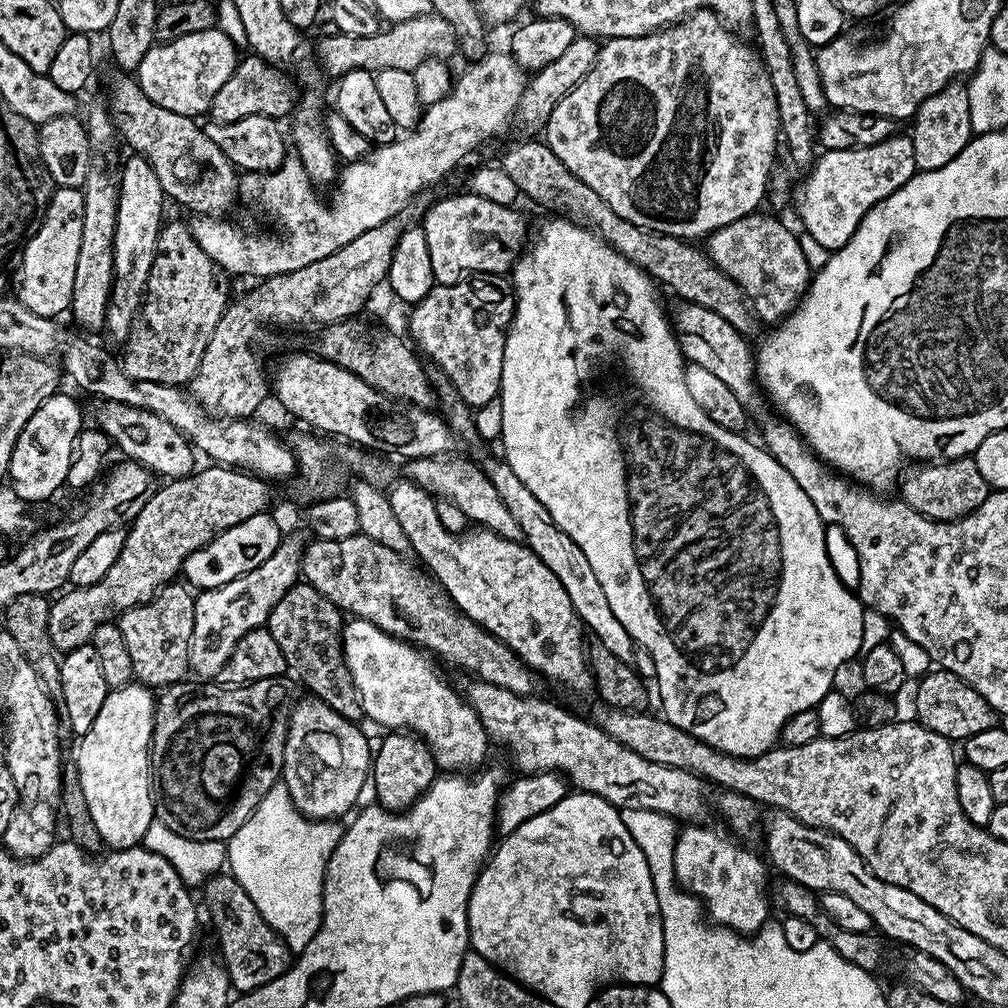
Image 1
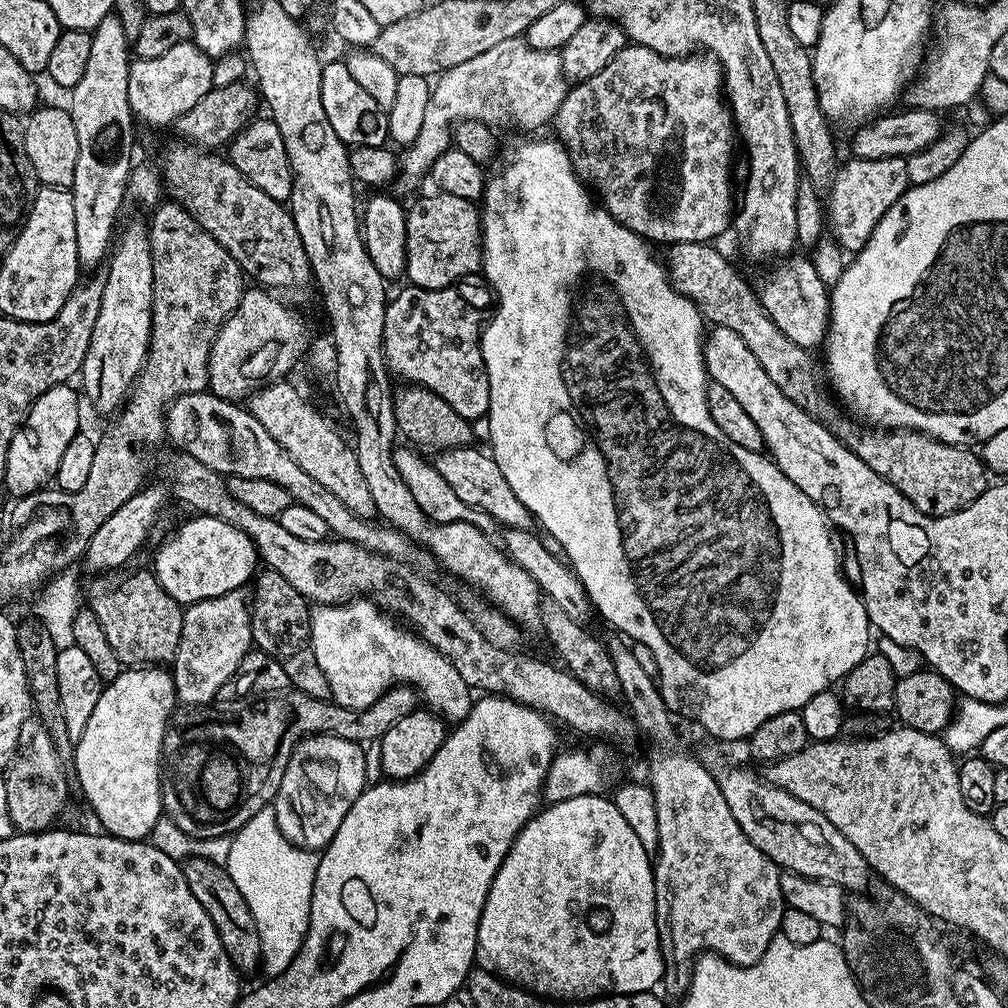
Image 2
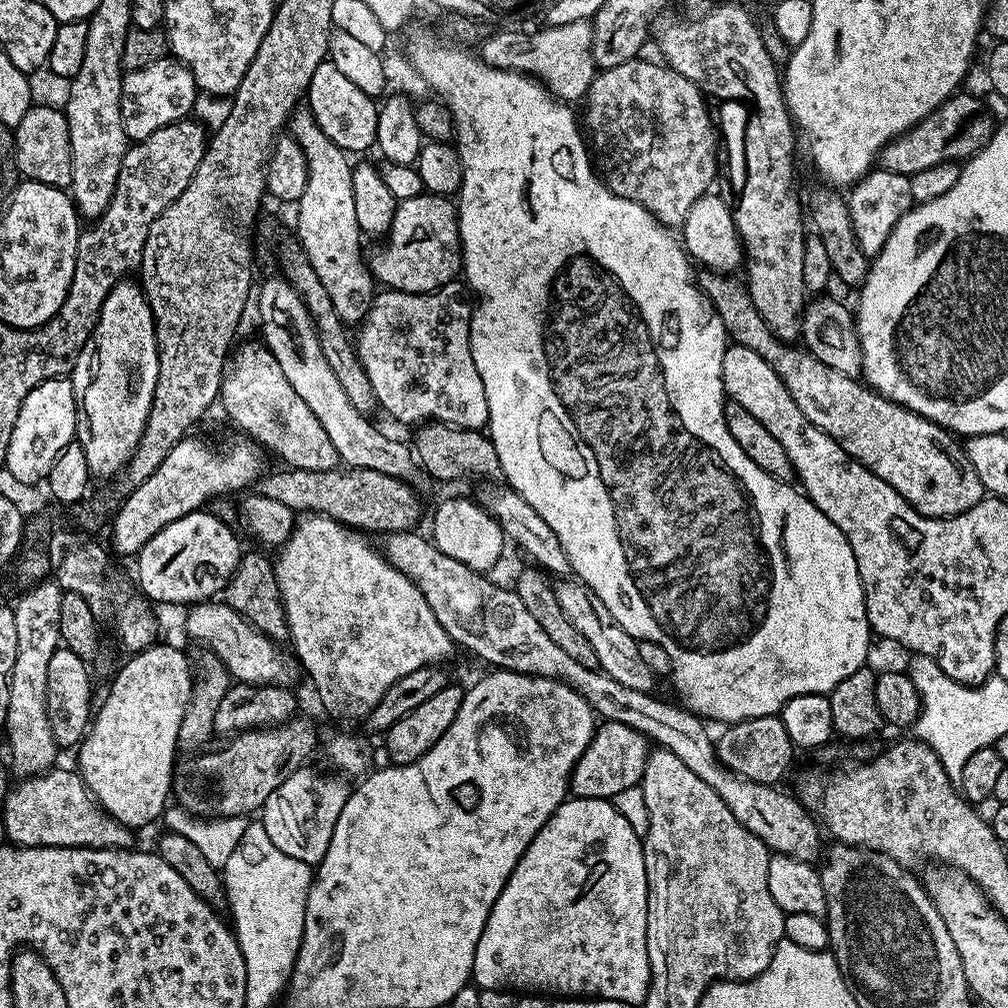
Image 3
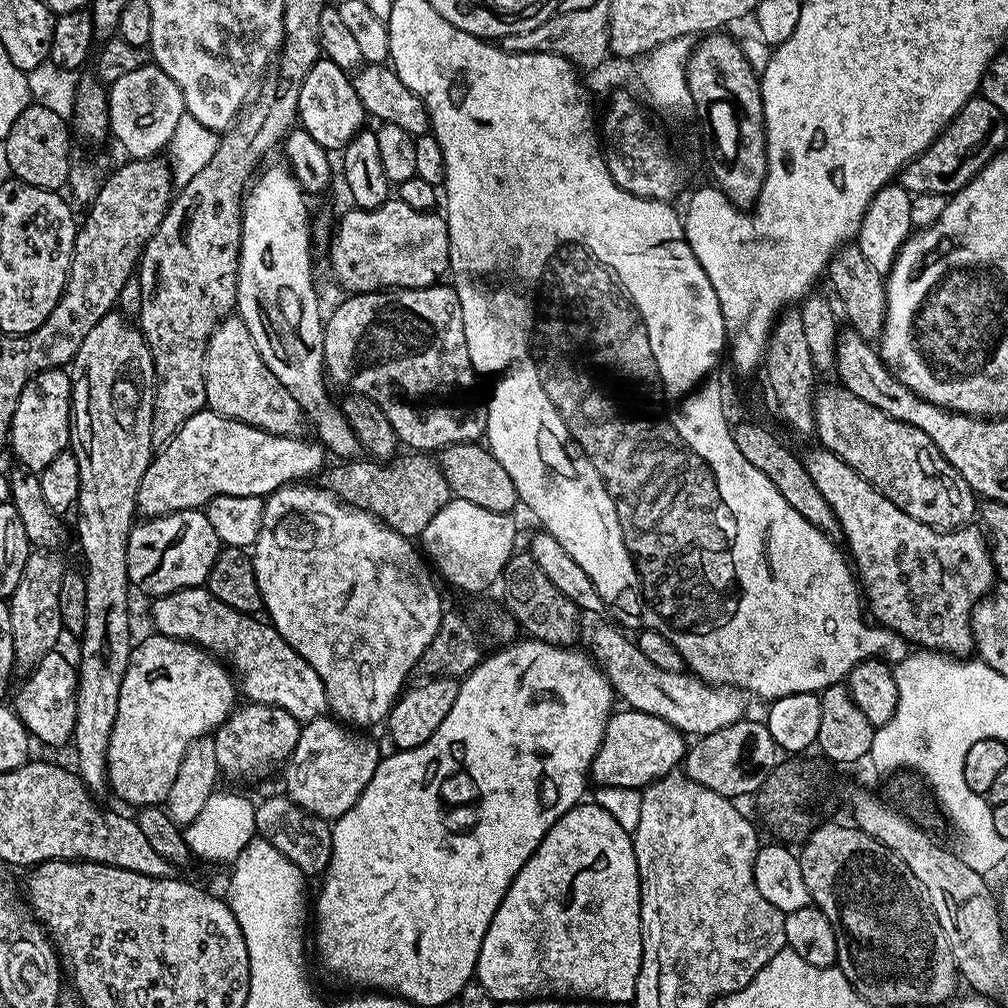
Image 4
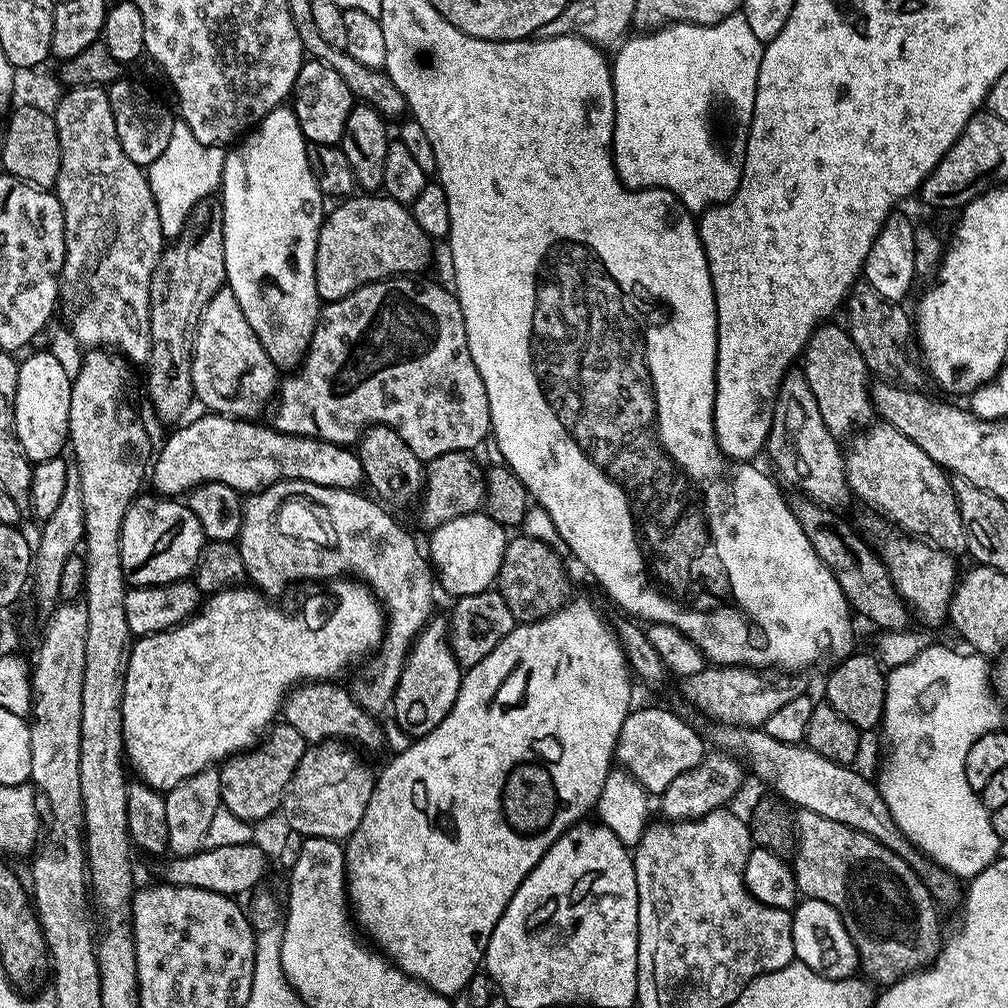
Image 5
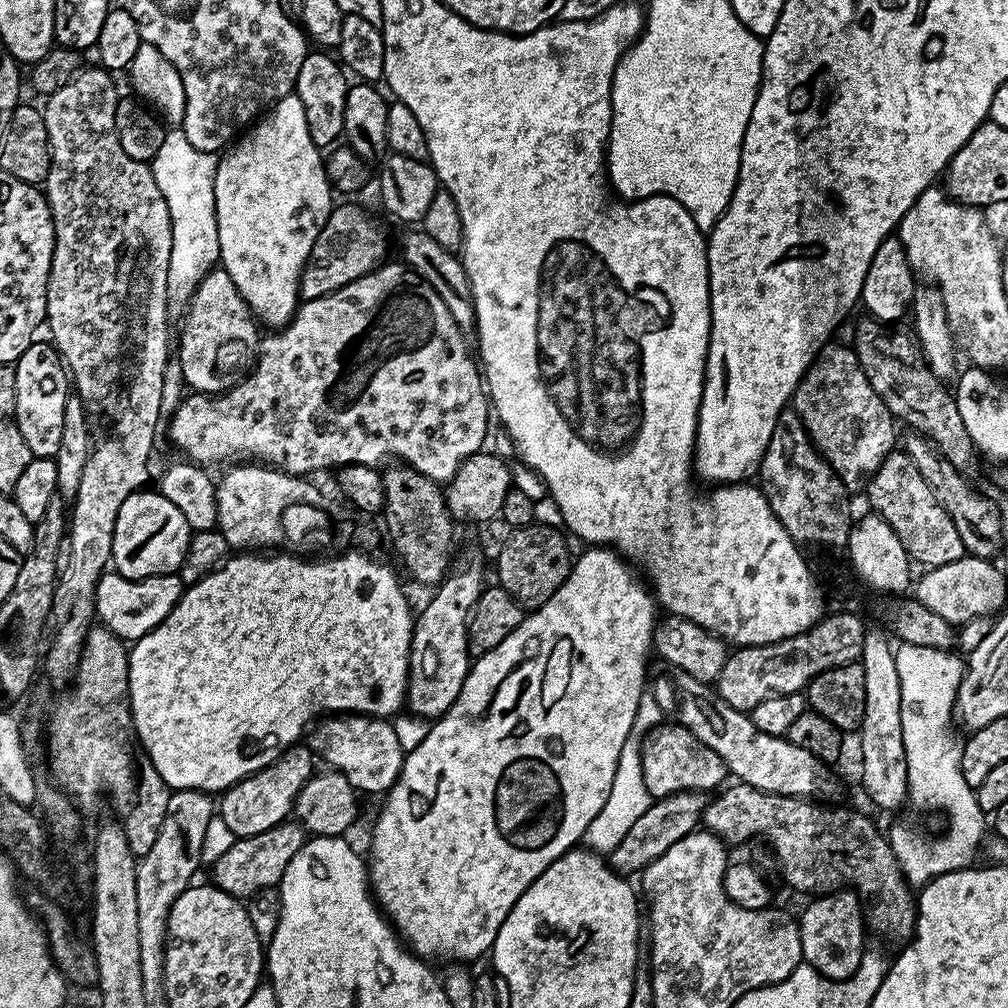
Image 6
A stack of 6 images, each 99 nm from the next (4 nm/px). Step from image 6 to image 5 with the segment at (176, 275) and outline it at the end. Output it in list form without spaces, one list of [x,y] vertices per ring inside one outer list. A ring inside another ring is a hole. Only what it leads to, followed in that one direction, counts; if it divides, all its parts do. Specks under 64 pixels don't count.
[[[183,118],[173,121],[166,149],[148,166],[146,172],[165,239],[175,239],[197,204],[219,189],[226,156],[223,145],[200,143]]]

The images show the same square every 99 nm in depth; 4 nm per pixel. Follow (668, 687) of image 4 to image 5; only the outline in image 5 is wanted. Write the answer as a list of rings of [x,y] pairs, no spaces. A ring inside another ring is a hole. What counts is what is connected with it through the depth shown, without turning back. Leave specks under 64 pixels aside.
[[[722,664],[719,666],[705,666],[698,674],[683,677],[684,696],[700,712],[705,712],[712,722],[734,724],[737,728],[760,728],[774,714],[774,710],[786,706],[790,698],[805,695],[804,680],[800,674],[785,674],[780,670],[764,671],[759,668],[740,668],[737,664]]]

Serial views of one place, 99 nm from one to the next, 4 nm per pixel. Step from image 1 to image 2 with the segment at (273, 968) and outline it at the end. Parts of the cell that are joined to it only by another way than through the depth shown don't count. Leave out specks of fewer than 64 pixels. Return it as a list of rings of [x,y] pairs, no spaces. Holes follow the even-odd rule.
[[[190,856],[182,864],[186,886],[190,886],[190,894],[202,902],[202,910],[210,914],[210,922],[214,922],[214,930],[218,930],[218,938],[222,938],[222,946],[226,954],[234,962],[241,973],[257,971],[260,963],[260,939],[258,926],[254,926],[254,914],[250,914],[250,906],[246,906],[246,898],[242,898],[238,886],[234,886],[234,878],[230,878],[227,867],[212,864],[206,856]]]

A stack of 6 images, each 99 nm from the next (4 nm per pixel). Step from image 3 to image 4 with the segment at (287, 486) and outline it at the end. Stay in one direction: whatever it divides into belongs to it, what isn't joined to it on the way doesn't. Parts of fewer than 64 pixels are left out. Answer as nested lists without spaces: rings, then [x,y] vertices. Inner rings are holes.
[[[408,454],[391,463],[371,458],[348,458],[319,473],[319,487],[337,496],[343,504],[366,510],[398,534],[420,538],[430,520],[453,498],[439,463],[428,454]]]

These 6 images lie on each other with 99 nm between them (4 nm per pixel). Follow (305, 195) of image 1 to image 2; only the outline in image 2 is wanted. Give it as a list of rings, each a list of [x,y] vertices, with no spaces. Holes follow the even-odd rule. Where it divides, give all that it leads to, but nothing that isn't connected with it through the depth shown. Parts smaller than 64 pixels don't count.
[[[524,36],[506,38],[491,50],[441,72],[431,85],[430,102],[422,118],[418,138],[402,152],[402,172],[410,179],[427,177],[436,167],[436,159],[453,143],[452,128],[459,120],[477,119],[489,126],[517,124],[520,128],[551,125],[568,94],[570,81],[562,70],[559,51],[534,50]]]

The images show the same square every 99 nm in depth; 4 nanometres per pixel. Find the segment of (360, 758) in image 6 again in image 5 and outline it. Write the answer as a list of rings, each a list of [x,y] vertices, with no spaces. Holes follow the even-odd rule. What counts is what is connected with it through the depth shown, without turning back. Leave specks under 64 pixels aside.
[[[304,682],[293,687],[282,703],[283,723],[294,726],[294,730],[298,730],[309,745],[336,740],[351,742],[356,746],[361,744],[372,752],[383,749],[385,739],[381,721],[373,713],[367,712],[347,687],[339,688],[338,685],[336,682]]]

